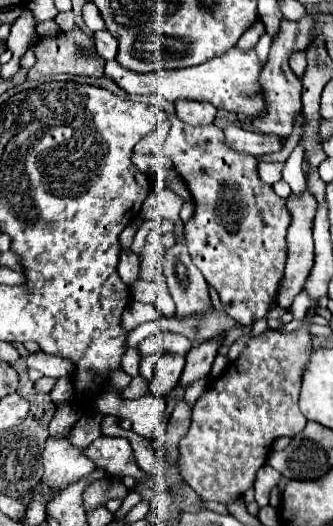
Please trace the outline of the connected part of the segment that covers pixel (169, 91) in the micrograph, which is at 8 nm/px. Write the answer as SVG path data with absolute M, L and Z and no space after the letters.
M238 47L228 49L224 55L210 59L196 67L186 67L180 71L156 71L150 75L136 75L134 71L124 71L115 60L105 61L104 73L112 77L126 93L130 95L146 95L156 93L168 101L176 99L194 99L194 101L208 101L214 107L226 107L234 113L244 115L260 115L266 111L268 103L264 97L264 87L260 85L262 63L256 55L256 49L242 51Z

